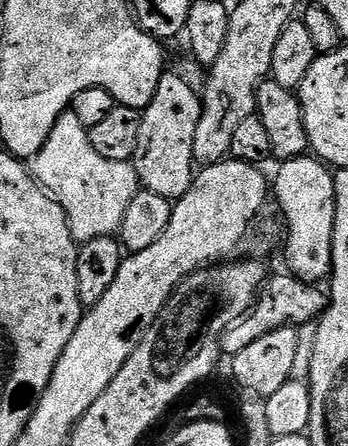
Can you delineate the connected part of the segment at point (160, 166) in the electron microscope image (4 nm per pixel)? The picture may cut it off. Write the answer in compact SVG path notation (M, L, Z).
M165 72L158 80L154 100L142 111L138 128L138 148L131 164L141 187L154 196L175 200L186 196L194 177L194 128L200 119L201 95L184 78Z

